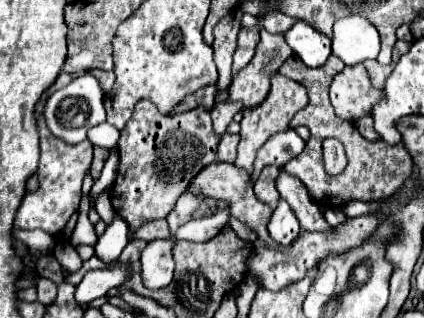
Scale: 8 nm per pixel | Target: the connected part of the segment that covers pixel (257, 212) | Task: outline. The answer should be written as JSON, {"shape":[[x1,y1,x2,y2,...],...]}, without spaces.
{"shape":[[212,162,212,164,208,164,206,168,202,168,200,174,196,174,196,176,192,178,192,182,188,184,186,192,194,194,194,196,202,194,202,196,206,196,206,198,226,200,226,202,230,204,232,216,236,216,236,218,244,220,246,224,250,224,252,230,258,232,258,238,274,244,274,240,268,236,268,230,266,230,266,224,268,224,270,216,272,216,272,208,266,206,266,204,260,204,260,200,258,200,258,198,254,196,254,192,252,192,252,182,246,182,246,180,248,180,248,172,244,172,242,168,238,168,238,166,230,164,230,162]]}

